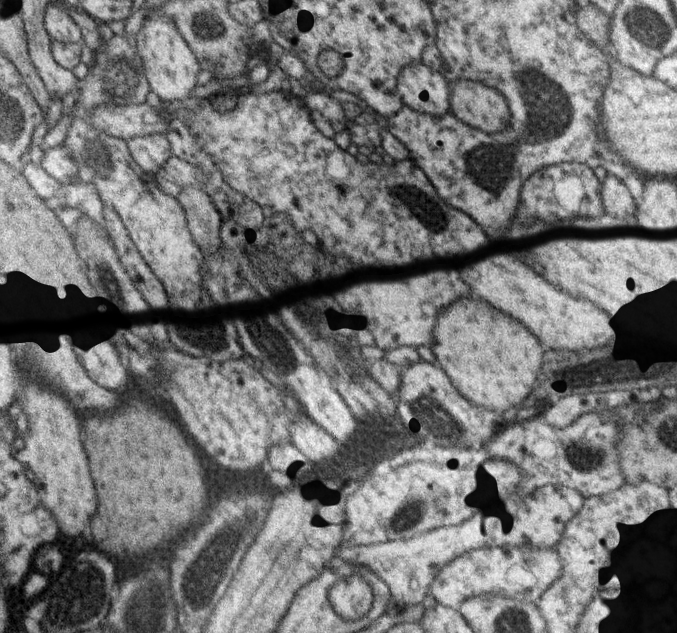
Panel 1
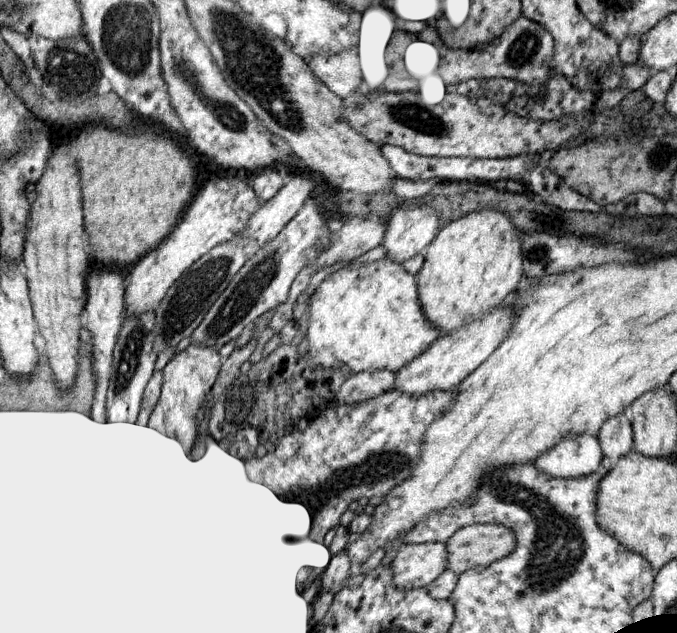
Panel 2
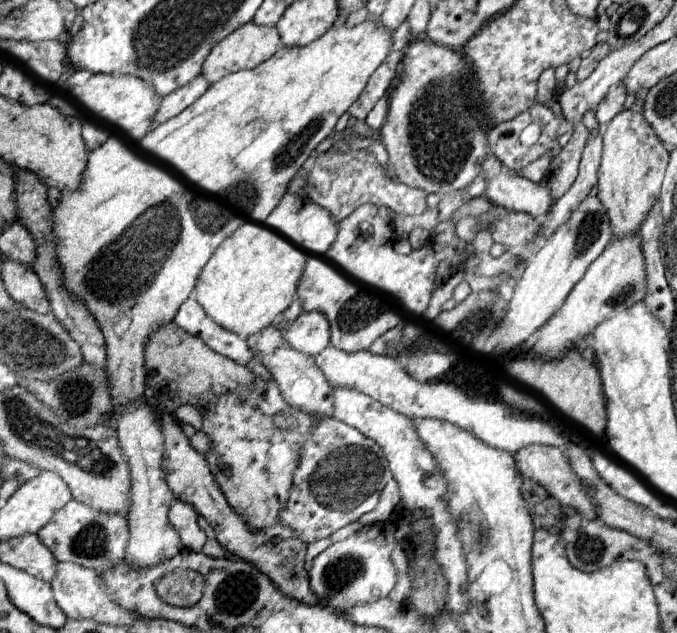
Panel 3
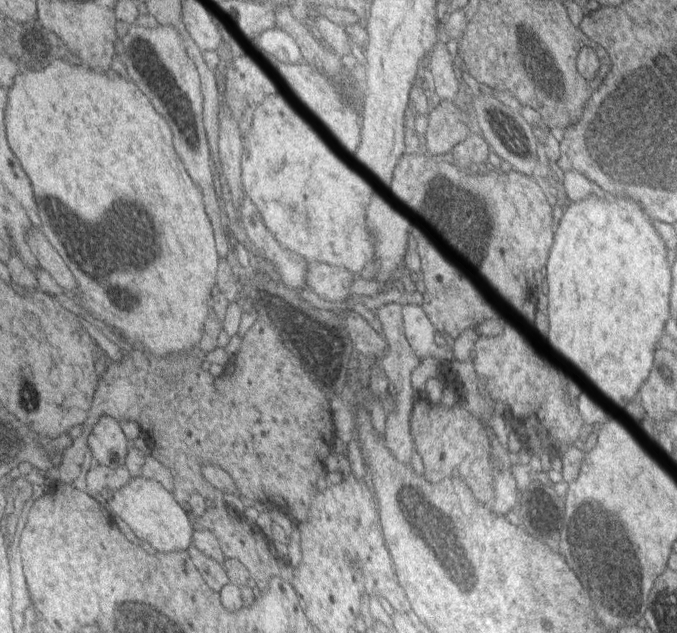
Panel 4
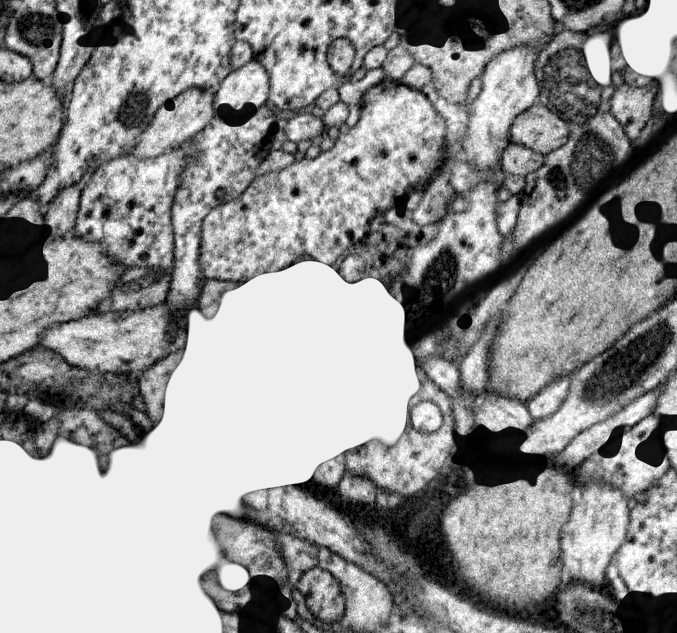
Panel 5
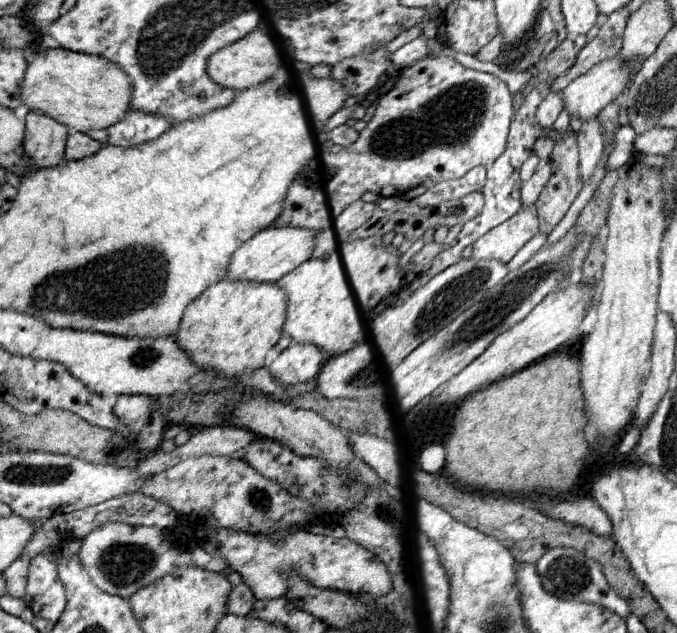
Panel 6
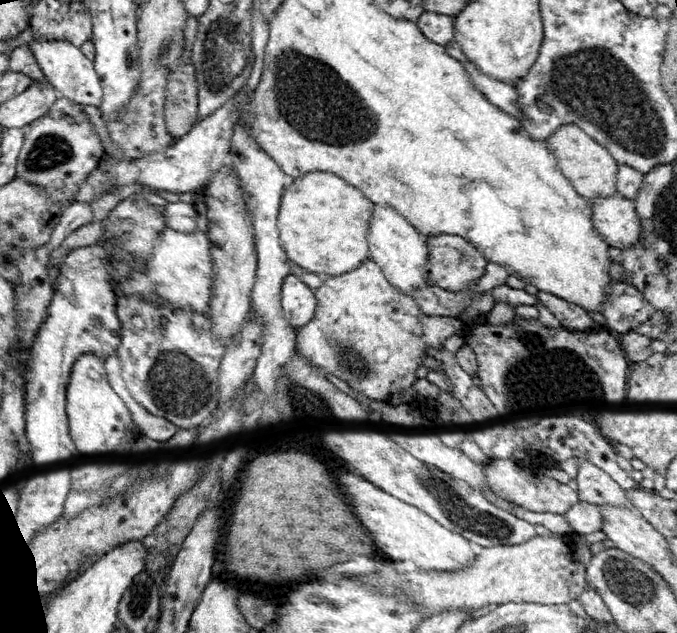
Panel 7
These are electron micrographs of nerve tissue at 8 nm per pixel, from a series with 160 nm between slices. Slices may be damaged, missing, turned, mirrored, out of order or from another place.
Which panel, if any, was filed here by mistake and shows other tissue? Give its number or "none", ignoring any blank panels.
4

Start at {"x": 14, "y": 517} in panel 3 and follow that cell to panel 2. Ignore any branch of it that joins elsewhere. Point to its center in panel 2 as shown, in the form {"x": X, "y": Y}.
{"x": 670, "y": 39}

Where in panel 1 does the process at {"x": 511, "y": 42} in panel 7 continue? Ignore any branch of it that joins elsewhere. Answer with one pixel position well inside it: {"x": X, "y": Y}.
{"x": 657, "y": 130}

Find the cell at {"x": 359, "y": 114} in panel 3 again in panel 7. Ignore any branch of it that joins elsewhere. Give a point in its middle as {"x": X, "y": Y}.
{"x": 575, "y": 319}

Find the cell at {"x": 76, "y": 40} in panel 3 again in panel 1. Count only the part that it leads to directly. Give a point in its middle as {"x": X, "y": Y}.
{"x": 497, "y": 20}

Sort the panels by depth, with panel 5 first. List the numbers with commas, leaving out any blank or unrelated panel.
5, 1, 2, 6, 7, 3

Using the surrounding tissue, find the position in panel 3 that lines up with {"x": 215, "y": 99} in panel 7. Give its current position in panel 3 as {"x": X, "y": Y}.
{"x": 85, "y": 376}

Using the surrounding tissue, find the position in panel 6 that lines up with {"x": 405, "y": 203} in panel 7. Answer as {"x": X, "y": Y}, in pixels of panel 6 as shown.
{"x": 259, "y": 219}

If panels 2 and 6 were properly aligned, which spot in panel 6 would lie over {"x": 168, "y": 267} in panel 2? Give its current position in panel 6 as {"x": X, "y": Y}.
{"x": 479, "y": 374}

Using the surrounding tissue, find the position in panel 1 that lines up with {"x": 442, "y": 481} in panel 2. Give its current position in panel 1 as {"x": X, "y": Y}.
{"x": 440, "y": 167}

